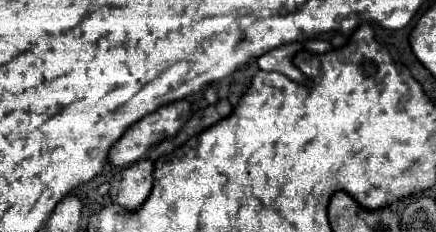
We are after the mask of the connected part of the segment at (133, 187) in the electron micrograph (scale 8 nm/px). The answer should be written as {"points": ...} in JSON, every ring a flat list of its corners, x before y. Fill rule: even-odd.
{"points":[[147,158,135,162,131,168,115,176,110,185,110,196,115,204,125,210,141,206,153,188,153,162]]}

